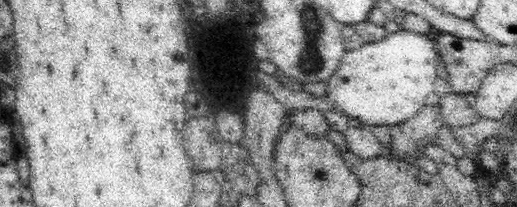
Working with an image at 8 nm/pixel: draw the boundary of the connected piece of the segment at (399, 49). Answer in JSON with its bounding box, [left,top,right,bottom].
[325,29,438,128]

